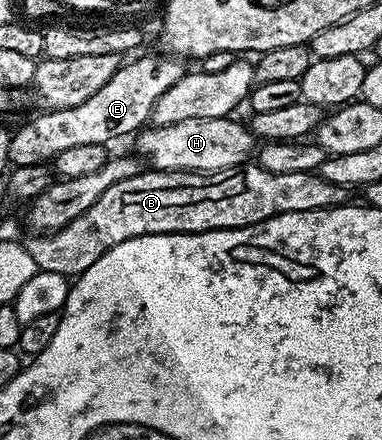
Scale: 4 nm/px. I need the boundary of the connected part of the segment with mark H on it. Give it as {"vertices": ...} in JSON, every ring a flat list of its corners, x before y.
{"vertices":[[234,117,202,118,201,120,181,120,172,126,155,126,142,131,134,139,140,155,151,158,150,165,156,170,233,170,244,165,257,145,257,139,246,125,234,122]]}

